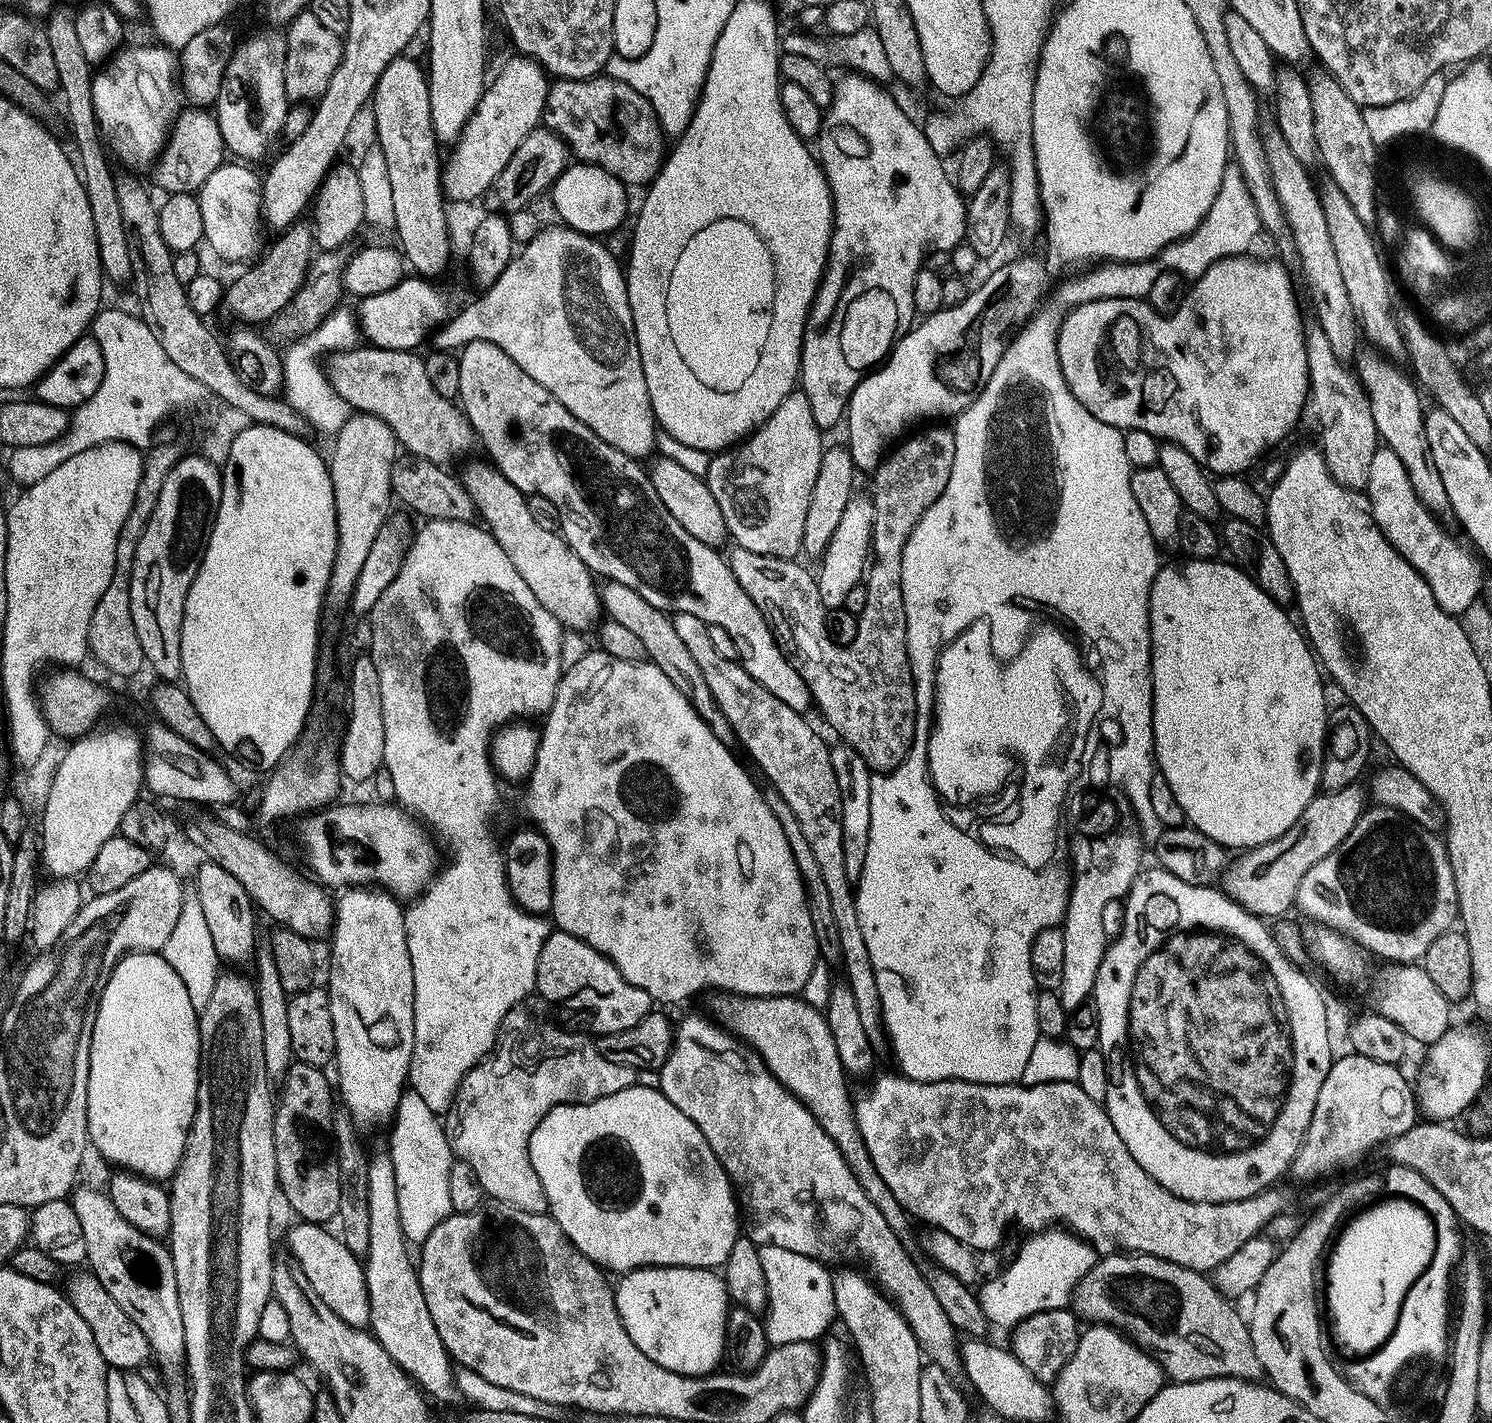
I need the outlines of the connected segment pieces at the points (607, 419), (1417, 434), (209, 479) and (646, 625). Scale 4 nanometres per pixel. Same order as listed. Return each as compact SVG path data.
M559 227L542 229L525 246L524 253L521 256L520 253L513 255L512 260L491 287L483 289L477 300L470 301L457 316L455 313L447 323L437 328L434 333L435 347L440 350L459 350L465 348L470 342L481 340L506 350L506 354L510 354L510 358L514 358L514 362L518 362L518 366L522 366L522 370L526 370L526 374L530 374L530 378L534 378L534 382L546 386L546 390L550 390L550 394L554 394L554 398L558 398L558 402L562 402L562 406L566 406L566 410L570 410L570 414L574 414L574 418L578 418L578 422L590 426L590 430L594 430L594 434L598 434L598 438L602 438L602 442L614 446L629 458L645 458L644 456L648 455L648 457L651 457L657 451L658 425L656 415L652 413L650 390L646 390L646 374L642 370L642 354L638 350L638 338L636 337L634 318L630 310L625 269L622 267L621 261L620 264L616 261L619 259L617 259L607 243L601 242L597 237L587 236L586 233L573 228Z
M1364 346L1357 349L1352 359L1355 375L1364 388L1370 402L1370 412L1373 415L1377 437L1388 447L1392 453L1396 454L1402 466L1406 468L1407 477L1410 484L1414 487L1419 501L1430 510L1437 519L1448 522L1453 519L1452 507L1446 495L1446 488L1439 477L1438 468L1434 465L1433 454L1430 452L1430 444L1426 439L1425 430L1425 411L1422 410L1420 400L1420 390L1415 381L1405 372L1398 370L1386 356L1382 355L1377 349Z
M181 455L178 463L166 474L166 482L162 482L162 490L158 494L158 506L154 506L154 514L150 514L150 522L146 522L146 530L138 542L138 550L132 563L132 581L130 582L131 617L138 631L142 644L145 663L164 682L177 681L181 670L181 630L182 618L185 614L186 594L194 582L204 557L204 548L208 545L208 536L216 521L216 511L222 498L222 472L202 455Z
M607 581L599 589L599 594L607 619L628 627L642 641L642 646L646 646L647 659L656 664L658 670L662 670L662 674L666 674L666 678L670 678L670 682L674 682L674 686L678 686L678 690L688 699L692 709L702 717L706 726L710 726L710 730L716 735L718 742L729 746L735 745L734 730L730 726L730 722L726 722L726 714L722 714L718 702L714 702L714 694L710 694L710 686L706 686L706 678L702 678L702 670L698 670L698 662L694 662L694 658L690 655L690 650L686 650L682 638L678 638L678 630L674 630L672 625L672 616L660 608L650 606L650 602L646 602L646 598L642 598L642 594L638 594L638 590L630 590L630 586L622 586L622 582Z

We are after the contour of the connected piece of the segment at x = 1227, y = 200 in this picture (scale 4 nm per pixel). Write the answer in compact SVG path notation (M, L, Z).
M1229 164L1224 168L1220 190L1207 211L1207 218L1203 219L1190 235L1164 247L1158 256L1149 259L1150 263L1156 264L1157 276L1152 276L1152 272L1140 272L1140 276L1136 276L1136 272L1132 272L1133 296L1136 299L1147 297L1150 288L1154 286L1154 280L1165 271L1176 271L1185 279L1195 280L1221 258L1245 255L1260 231L1257 208L1249 187L1246 186L1244 175L1235 164Z

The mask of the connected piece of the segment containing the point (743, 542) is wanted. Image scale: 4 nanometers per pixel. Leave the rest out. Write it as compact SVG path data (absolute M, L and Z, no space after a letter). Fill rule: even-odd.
M793 390L769 420L735 451L721 450L712 456L706 477L710 494L714 494L718 510L722 510L728 536L736 539L739 547L783 560L801 555L806 509L810 506L814 478L818 478L818 466L826 447L820 436L822 430L814 422L810 398L802 390Z

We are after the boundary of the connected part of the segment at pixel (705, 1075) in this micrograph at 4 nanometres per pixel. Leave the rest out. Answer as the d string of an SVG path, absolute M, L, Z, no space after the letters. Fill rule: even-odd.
M707 1015L704 1016L688 1016L681 1024L678 1024L674 1032L670 1054L664 1065L658 1070L658 1076L660 1076L658 1087L666 1098L670 1098L670 1102L674 1102L674 1106L678 1106L678 1110L682 1110L682 1114L686 1114L686 1118L690 1118L690 1122L694 1122L694 1126L698 1126L698 1130L702 1130L702 1138L706 1138L710 1150L714 1150L718 1162L727 1172L728 1179L732 1181L735 1191L738 1193L738 1208L742 1213L742 1224L748 1227L745 1228L746 1235L760 1246L782 1246L782 1250L794 1250L794 1254L806 1254L811 1260L821 1262L836 1260L839 1256L846 1255L847 1252L856 1251L872 1267L873 1273L871 1272L871 1275L874 1277L875 1283L891 1297L900 1313L906 1318L910 1330L914 1330L914 1338L918 1342L921 1353L931 1363L937 1364L942 1370L949 1372L953 1378L959 1377L962 1365L956 1327L950 1322L950 1318L946 1318L946 1310L942 1310L934 1290L930 1290L929 1277L920 1273L919 1266L912 1261L911 1254L904 1249L903 1242L896 1237L897 1229L888 1224L886 1218L882 1218L882 1210L878 1210L878 1206L874 1206L874 1202L870 1202L870 1198L866 1198L866 1190L862 1190L858 1178L850 1170L846 1158L838 1150L838 1146L832 1141L830 1134L826 1134L826 1130L822 1130L822 1126L816 1121L814 1114L810 1114L808 1107L793 1092L787 1092L782 1086L782 1082L778 1082L778 1078L772 1076L772 1072L759 1056L755 1054L743 1056L740 1053L741 1045L738 1043L737 1037L725 1032Z

